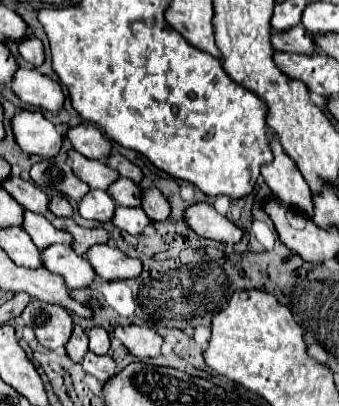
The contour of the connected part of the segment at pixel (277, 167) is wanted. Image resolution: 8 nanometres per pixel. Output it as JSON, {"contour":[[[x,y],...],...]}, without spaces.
{"contour":[[[277,137],[271,141],[271,145],[273,145],[275,159],[273,159],[273,163],[263,165],[263,169],[261,169],[265,183],[269,185],[269,189],[275,193],[275,197],[283,205],[293,207],[311,219],[313,217],[313,197],[311,197],[309,185],[301,177],[295,161],[291,161],[287,157],[287,153],[279,145]]]}

